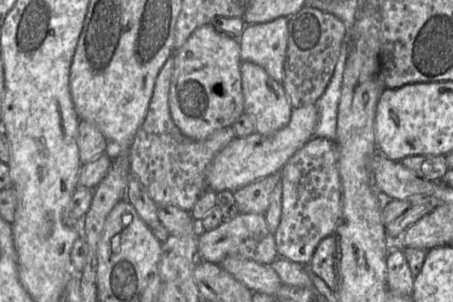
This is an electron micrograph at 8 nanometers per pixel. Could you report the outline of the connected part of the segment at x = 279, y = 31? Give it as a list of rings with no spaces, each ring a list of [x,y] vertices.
[[[287,17],[246,24],[238,41],[241,61],[263,67],[273,79],[282,83],[288,42]]]

